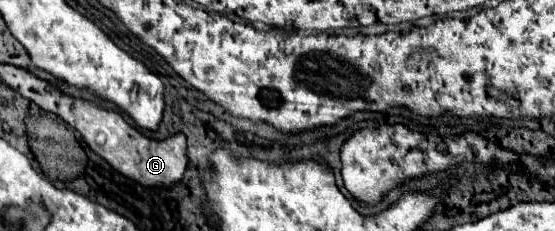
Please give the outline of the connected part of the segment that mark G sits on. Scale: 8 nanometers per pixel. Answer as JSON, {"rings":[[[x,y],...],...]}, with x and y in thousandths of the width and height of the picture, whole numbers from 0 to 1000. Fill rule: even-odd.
{"rings":[[[61,407],[61,416],[79,416],[76,433],[54,433],[68,450],[76,476],[105,494],[119,537],[137,554],[148,597],[159,615],[159,632],[180,667],[202,727],[209,727],[216,753],[252,788],[256,805],[310,805],[321,788],[335,736],[339,675],[335,675],[335,597],[328,580],[317,580],[310,597],[299,597],[292,615],[263,597],[252,580],[245,554],[238,554],[216,485],[191,476],[184,459],[173,459],[169,442],[159,433],[141,433],[123,407]],[[187,580],[191,615],[177,623],[173,589]]]}

